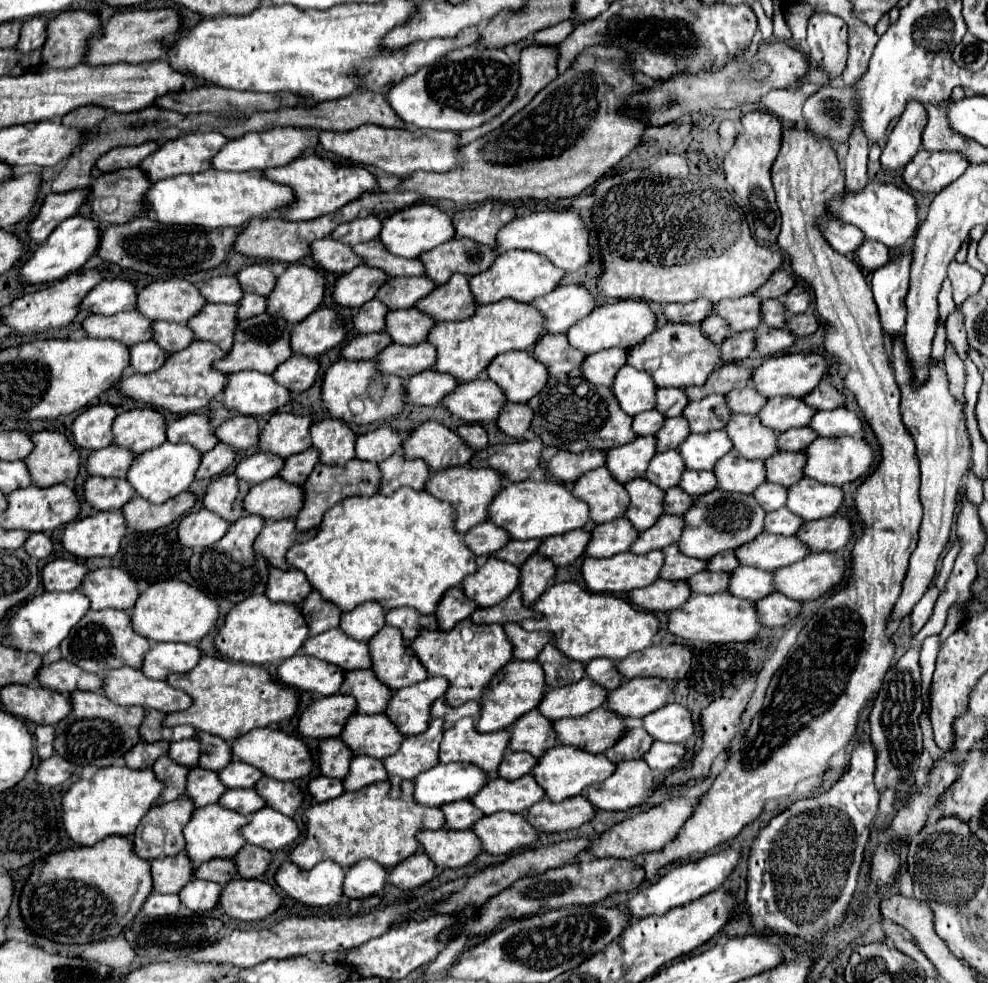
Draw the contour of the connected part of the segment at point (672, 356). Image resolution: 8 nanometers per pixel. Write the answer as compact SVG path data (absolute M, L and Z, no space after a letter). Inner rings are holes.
M669 322L663 328L655 330L651 336L647 336L643 342L627 348L627 364L637 370L645 370L659 388L685 388L705 384L707 376L715 370L717 364L721 364L721 358L719 348L713 342L709 342L697 326Z

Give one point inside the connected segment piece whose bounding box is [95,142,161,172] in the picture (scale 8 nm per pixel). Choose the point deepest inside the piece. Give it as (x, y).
(118, 158)

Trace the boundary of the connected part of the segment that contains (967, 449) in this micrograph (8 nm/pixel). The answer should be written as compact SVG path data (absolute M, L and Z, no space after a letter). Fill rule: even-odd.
M901 340L893 342L893 360L891 366L895 370L897 384L901 388L901 414L909 434L915 440L919 468L921 468L921 488L919 498L923 504L923 520L919 528L919 544L909 560L909 570L903 580L903 590L895 608L891 612L891 620L901 620L911 614L913 606L921 600L923 592L933 582L933 574L937 568L937 560L949 542L949 532L955 514L955 496L963 484L963 476L971 464L971 446L965 430L963 408L949 394L947 374L939 364L931 364L931 376L921 388L911 388L911 370L905 354L905 346Z

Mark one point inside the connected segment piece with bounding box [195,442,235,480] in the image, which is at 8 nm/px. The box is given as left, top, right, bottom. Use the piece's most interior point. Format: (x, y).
(215, 462)

